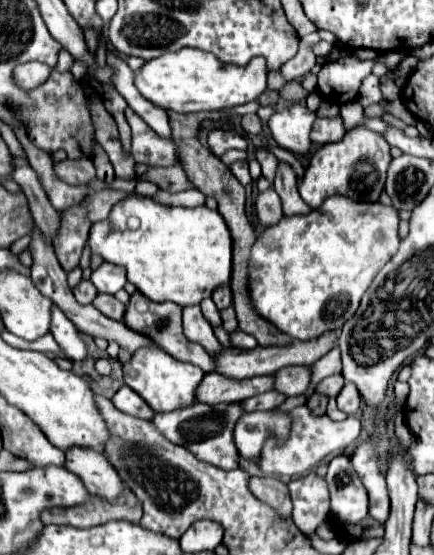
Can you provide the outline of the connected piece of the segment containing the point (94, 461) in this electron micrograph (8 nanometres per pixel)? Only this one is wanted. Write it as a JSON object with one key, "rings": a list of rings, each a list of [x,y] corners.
{"rings":[[[68,450],[64,468],[78,474],[90,494],[114,500],[124,488],[114,466],[104,454],[94,454],[94,450]]]}

